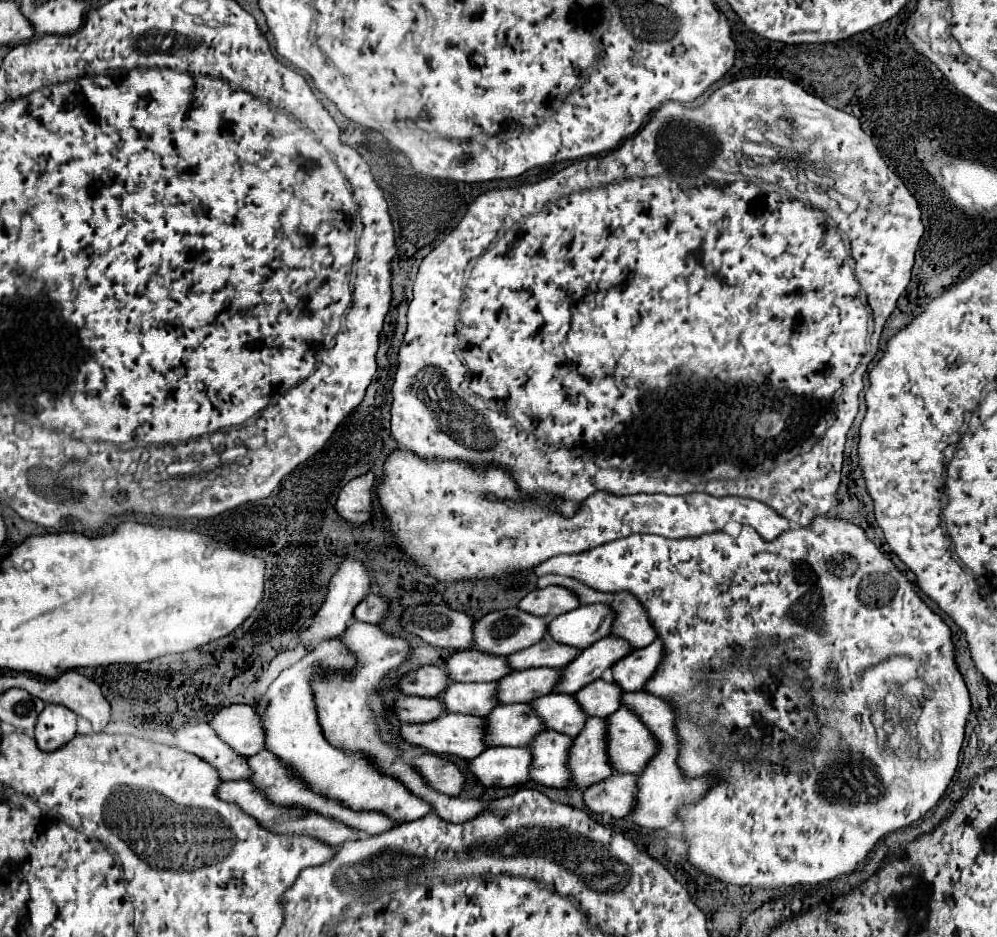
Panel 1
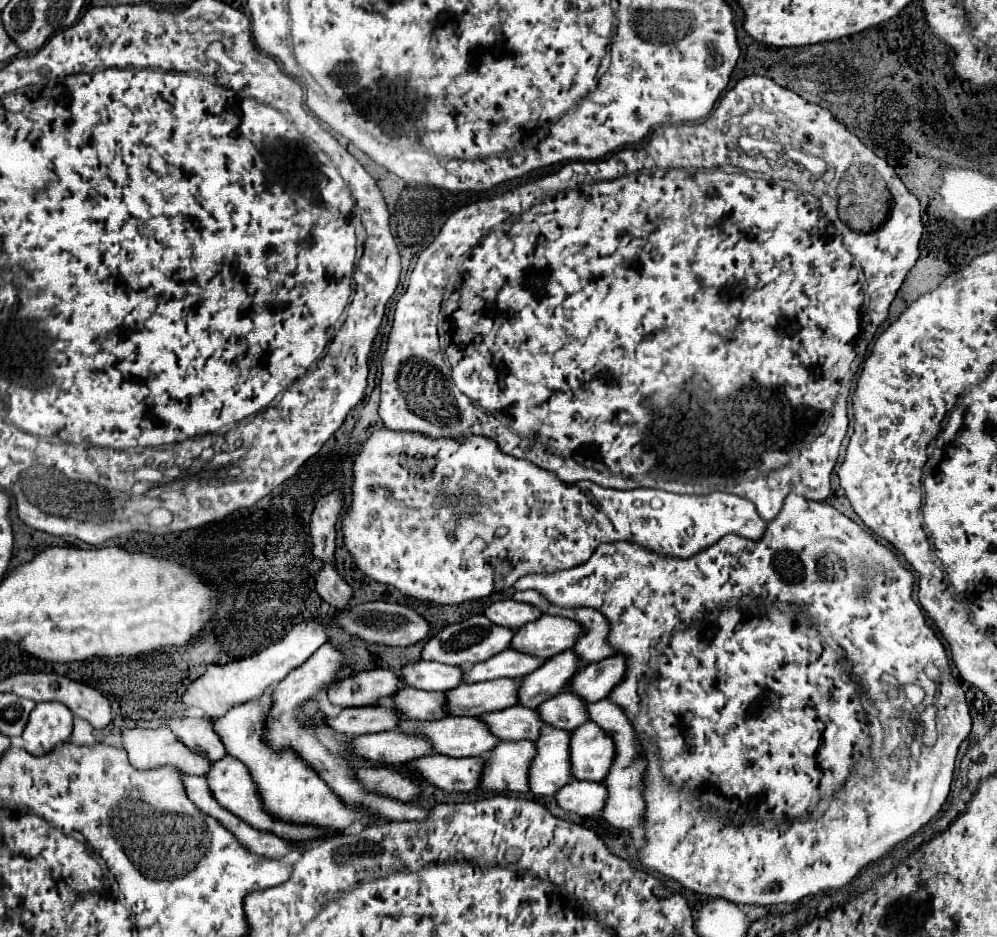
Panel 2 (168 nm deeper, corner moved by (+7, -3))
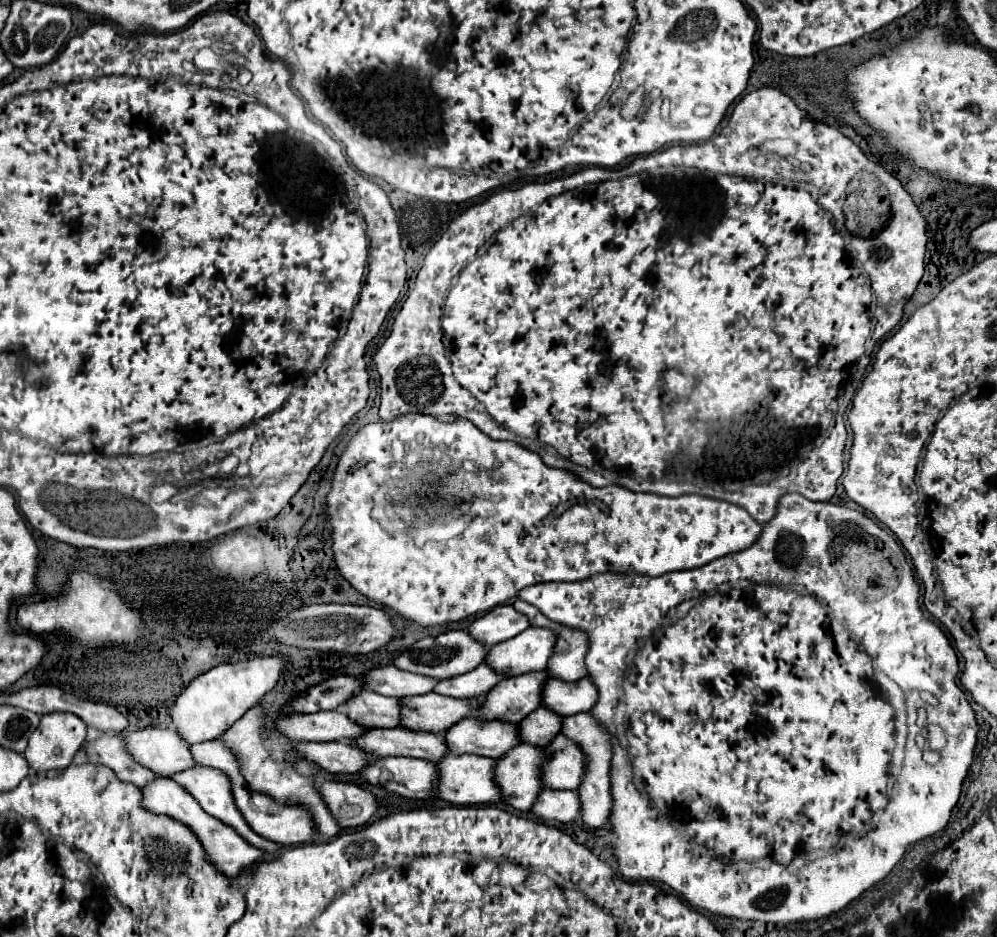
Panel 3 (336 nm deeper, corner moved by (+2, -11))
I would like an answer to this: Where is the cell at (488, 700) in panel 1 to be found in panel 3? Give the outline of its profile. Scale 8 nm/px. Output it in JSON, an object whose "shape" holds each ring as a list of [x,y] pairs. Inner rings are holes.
{"shape":[[[361,690],[361,694],[357,694],[357,698],[353,698],[353,702],[345,704],[345,714],[355,720],[357,724],[373,724],[369,728],[375,728],[375,724],[385,724],[383,728],[397,728],[401,726],[401,708],[403,708],[403,700],[401,698],[389,698],[383,694],[373,694],[373,690]]]}

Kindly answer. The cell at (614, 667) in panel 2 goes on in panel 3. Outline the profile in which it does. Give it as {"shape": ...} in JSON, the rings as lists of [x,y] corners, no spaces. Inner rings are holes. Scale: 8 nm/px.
{"shape":[[[549,678],[549,686],[545,686],[545,704],[561,716],[589,712],[597,704],[597,688],[591,678],[581,678],[577,682]]]}

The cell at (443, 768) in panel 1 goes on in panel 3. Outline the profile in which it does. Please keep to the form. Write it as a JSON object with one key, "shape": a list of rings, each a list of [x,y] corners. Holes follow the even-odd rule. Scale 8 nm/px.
{"shape":[[[325,782],[319,788],[331,814],[343,828],[361,826],[379,810],[377,796],[357,784]]]}

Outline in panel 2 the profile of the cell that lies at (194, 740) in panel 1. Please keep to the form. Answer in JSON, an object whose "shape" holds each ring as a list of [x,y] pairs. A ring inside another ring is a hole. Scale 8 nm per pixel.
{"shape":[[[130,728],[130,730],[124,730],[120,746],[128,752],[128,760],[138,770],[152,770],[152,768],[160,768],[160,766],[172,766],[172,768],[182,770],[182,774],[204,776],[208,772],[208,768],[210,768],[210,760],[206,760],[200,754],[190,752],[182,742],[178,742],[174,738],[174,734],[168,728],[156,728],[156,730]]]}

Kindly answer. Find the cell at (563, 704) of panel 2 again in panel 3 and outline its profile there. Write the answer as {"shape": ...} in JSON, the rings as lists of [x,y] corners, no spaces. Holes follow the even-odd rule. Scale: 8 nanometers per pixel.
{"shape":[[[541,706],[541,710],[529,714],[525,722],[519,722],[521,738],[525,738],[525,742],[533,742],[535,746],[547,746],[561,732],[561,720],[563,716],[547,706]]]}

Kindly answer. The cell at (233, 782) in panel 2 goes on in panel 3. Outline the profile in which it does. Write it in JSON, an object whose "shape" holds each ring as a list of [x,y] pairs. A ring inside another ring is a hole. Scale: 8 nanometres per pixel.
{"shape":[[[197,766],[197,768],[193,768],[193,770],[177,772],[177,774],[173,776],[173,780],[179,782],[181,786],[185,786],[185,790],[189,790],[189,792],[197,798],[197,802],[201,804],[203,810],[207,810],[207,812],[209,812],[211,816],[215,816],[217,820],[233,826],[249,844],[253,844],[253,846],[257,846],[257,848],[261,848],[261,850],[265,850],[265,852],[269,852],[269,854],[275,854],[275,852],[279,852],[279,850],[283,848],[281,844],[269,842],[269,840],[261,838],[257,832],[251,830],[251,826],[245,822],[243,814],[237,810],[237,804],[235,804],[235,798],[233,798],[233,790],[231,790],[231,780],[229,780],[229,776],[227,776],[225,772],[215,770],[215,768],[207,768],[207,766]]]}

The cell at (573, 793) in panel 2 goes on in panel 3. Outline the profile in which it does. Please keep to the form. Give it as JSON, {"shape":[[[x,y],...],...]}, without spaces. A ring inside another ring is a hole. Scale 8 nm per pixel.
{"shape":[[[545,790],[541,802],[531,810],[539,818],[557,822],[575,822],[581,816],[581,800],[577,790]]]}

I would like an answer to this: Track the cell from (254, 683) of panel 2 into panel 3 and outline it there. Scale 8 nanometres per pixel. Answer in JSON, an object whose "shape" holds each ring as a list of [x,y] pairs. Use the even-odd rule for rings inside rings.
{"shape":[[[257,656],[239,664],[221,664],[209,672],[197,676],[177,698],[171,718],[177,730],[189,744],[207,742],[227,732],[249,708],[261,702],[261,698],[273,690],[287,670],[289,660],[285,656]]]}

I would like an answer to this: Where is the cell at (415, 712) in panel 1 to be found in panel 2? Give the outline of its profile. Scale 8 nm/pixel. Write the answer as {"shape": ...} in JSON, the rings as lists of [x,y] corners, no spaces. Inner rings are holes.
{"shape":[[[360,706],[360,708],[342,708],[342,712],[336,718],[324,718],[324,722],[342,734],[358,736],[358,734],[370,734],[370,732],[384,732],[394,730],[398,726],[400,716],[390,706]]]}

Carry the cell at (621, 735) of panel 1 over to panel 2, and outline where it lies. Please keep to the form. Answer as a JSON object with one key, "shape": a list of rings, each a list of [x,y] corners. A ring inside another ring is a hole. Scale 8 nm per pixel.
{"shape":[[[584,722],[570,732],[570,758],[572,776],[576,780],[602,782],[614,760],[612,738],[594,722]]]}

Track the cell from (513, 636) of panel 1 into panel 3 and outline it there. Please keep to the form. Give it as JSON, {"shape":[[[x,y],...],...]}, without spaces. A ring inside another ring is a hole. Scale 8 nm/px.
{"shape":[[[451,630],[451,632],[445,632],[437,638],[423,638],[423,640],[415,642],[409,650],[401,652],[395,658],[395,664],[401,670],[409,670],[409,672],[423,674],[423,676],[433,676],[437,680],[447,680],[447,678],[465,674],[469,670],[475,670],[479,664],[485,662],[487,654],[489,654],[489,648],[485,644],[477,642],[469,632]]]}

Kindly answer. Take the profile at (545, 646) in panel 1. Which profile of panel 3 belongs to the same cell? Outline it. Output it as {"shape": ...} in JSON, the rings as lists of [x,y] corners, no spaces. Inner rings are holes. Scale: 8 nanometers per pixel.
{"shape":[[[481,664],[477,670],[455,676],[451,680],[441,680],[437,692],[453,698],[479,698],[479,694],[491,692],[493,686],[497,686],[501,680],[505,680],[505,674],[497,674],[487,664]]]}

